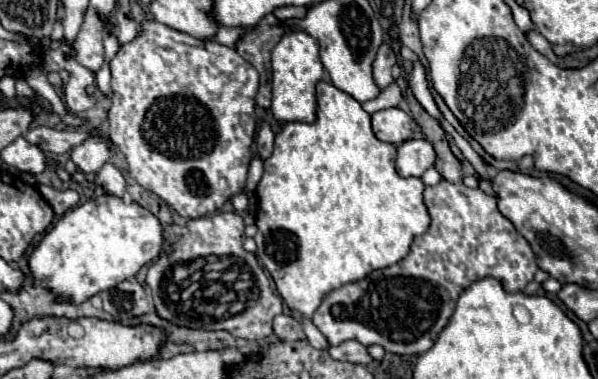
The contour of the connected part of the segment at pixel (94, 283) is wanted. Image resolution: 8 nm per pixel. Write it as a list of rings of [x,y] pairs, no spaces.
[[[102,195],[66,211],[50,229],[50,233],[46,233],[34,247],[34,251],[28,257],[28,267],[34,277],[32,283],[34,287],[50,289],[56,301],[84,303],[92,295],[98,295],[100,291],[112,289],[114,285],[132,279],[140,271],[140,267],[156,259],[160,251],[162,251],[162,225],[148,209],[142,209],[136,203],[126,205],[120,197],[114,195]]]

